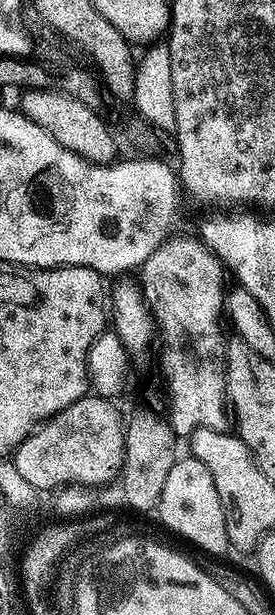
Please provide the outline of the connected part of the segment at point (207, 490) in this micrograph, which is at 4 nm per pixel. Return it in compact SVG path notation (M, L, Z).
M189 455L179 456L168 479L164 482L164 491L160 491L160 503L156 516L178 537L191 541L198 549L206 553L222 553L230 549L228 527L224 519L224 507L220 503L220 491L212 479L208 467L200 459Z

